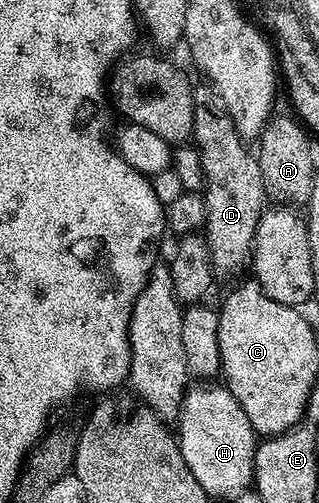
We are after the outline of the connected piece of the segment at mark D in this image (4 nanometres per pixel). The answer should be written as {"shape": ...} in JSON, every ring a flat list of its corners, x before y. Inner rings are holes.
{"shape":[[198,91,193,106,192,143,201,154,205,183,203,195,207,218,203,235,211,254,213,271,218,277,237,276,250,267,253,243,261,216,267,207,264,180,258,157,245,149,246,141,238,134,232,118,212,91]]}

